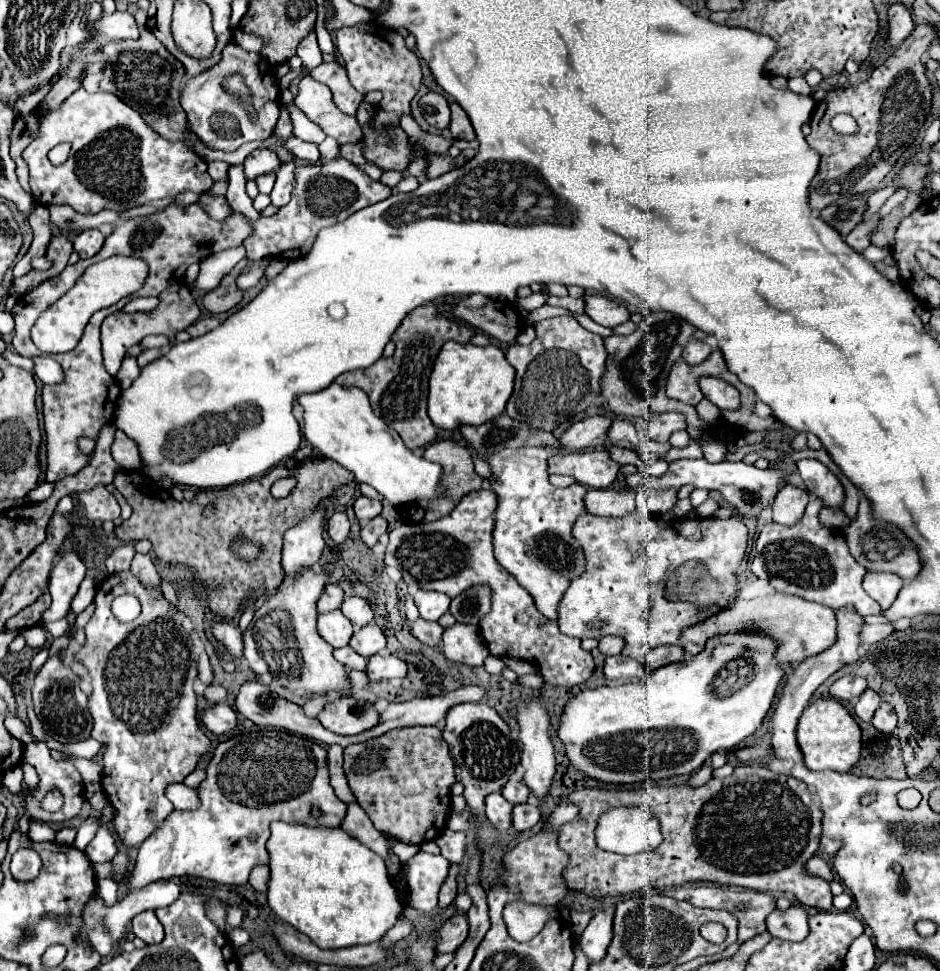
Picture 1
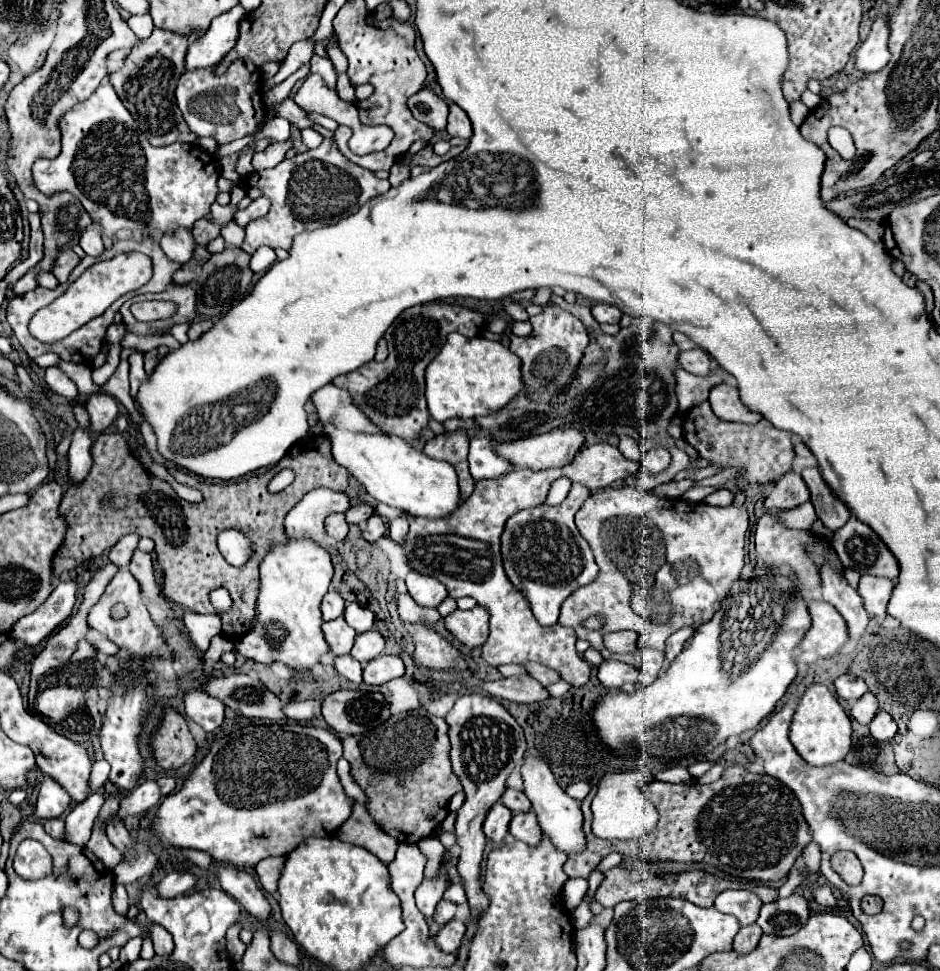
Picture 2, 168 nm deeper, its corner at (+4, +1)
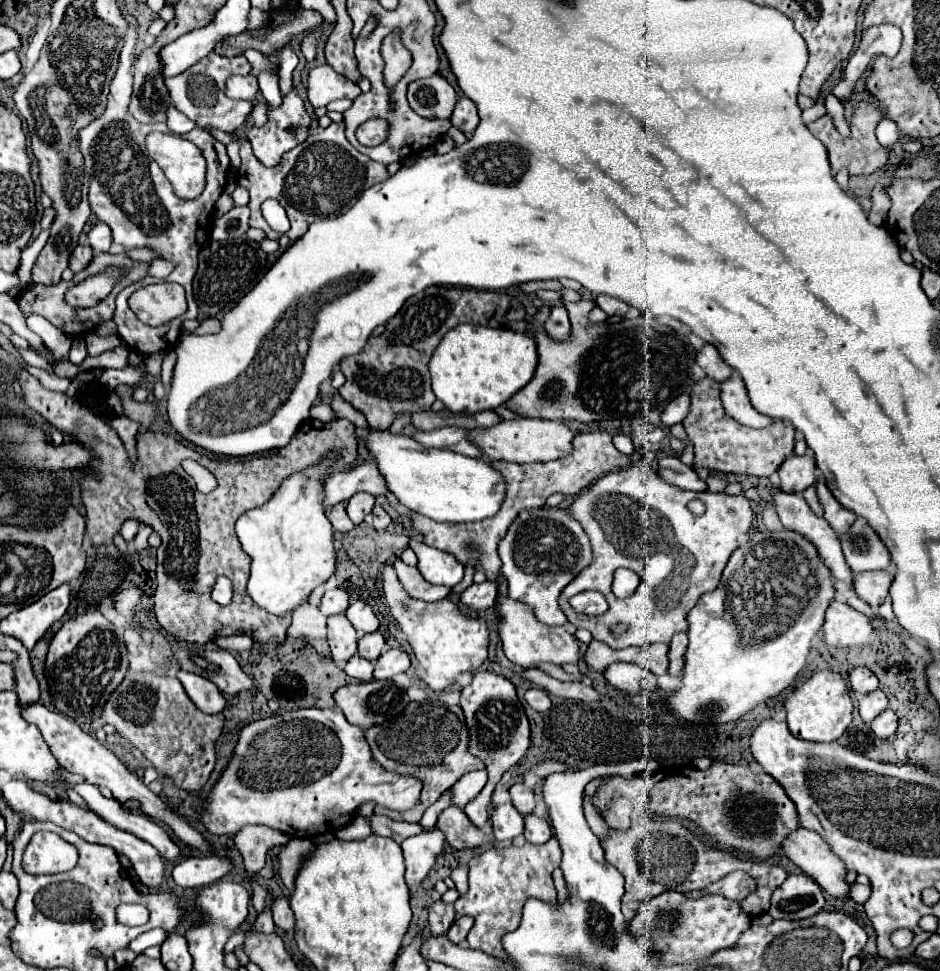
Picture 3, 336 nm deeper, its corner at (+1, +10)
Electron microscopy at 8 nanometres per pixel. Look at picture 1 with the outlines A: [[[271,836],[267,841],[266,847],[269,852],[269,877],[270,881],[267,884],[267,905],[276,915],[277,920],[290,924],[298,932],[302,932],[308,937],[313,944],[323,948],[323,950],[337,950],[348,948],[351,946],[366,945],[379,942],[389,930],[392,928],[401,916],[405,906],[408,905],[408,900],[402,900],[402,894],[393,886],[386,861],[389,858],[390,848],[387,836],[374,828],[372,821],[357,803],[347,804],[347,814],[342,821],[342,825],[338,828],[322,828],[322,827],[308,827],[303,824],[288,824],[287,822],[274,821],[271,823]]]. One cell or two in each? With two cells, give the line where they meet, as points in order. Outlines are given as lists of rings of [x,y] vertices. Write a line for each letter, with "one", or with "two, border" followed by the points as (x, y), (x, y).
A: two, border (339, 827), (375, 851), (385, 862)

